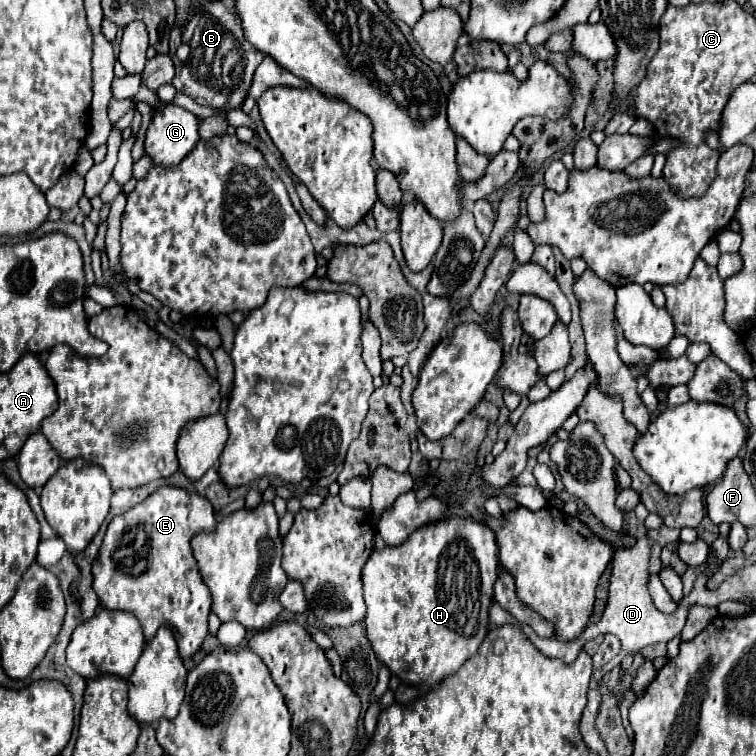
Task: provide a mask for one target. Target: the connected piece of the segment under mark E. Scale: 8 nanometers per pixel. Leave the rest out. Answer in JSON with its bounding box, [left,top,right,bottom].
[93,487,215,659]

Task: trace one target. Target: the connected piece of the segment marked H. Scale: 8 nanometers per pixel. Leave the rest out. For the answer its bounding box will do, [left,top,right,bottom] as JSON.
[363,517,497,685]

